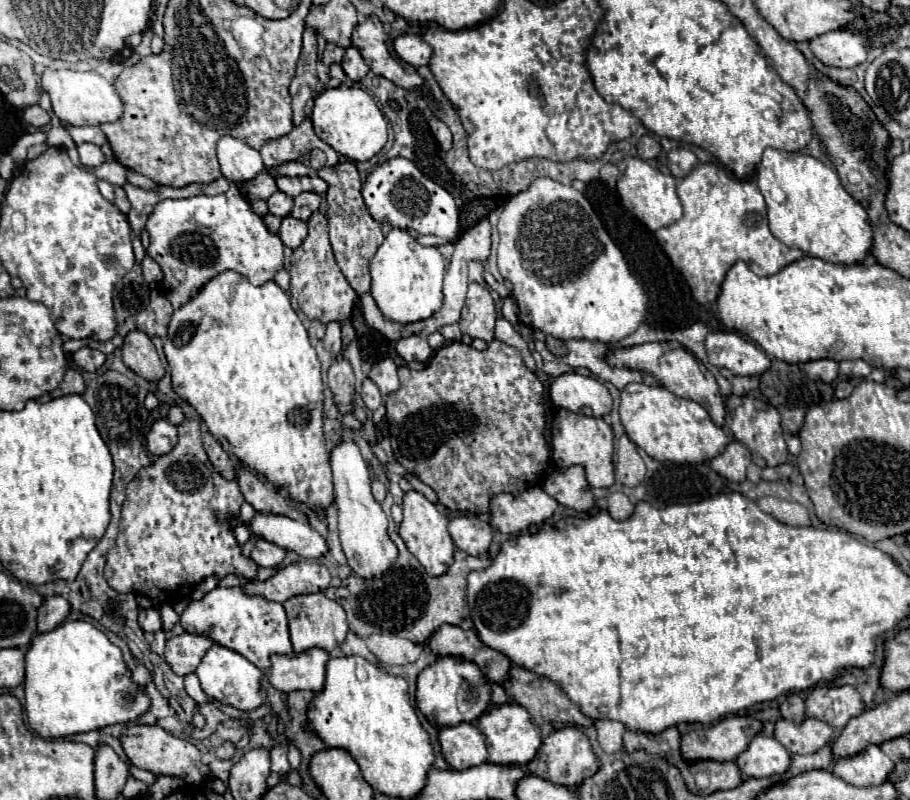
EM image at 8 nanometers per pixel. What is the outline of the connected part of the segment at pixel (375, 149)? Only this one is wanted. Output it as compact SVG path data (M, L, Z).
M361 82L354 86L339 86L321 92L313 100L311 120L315 134L335 152L343 154L353 162L365 162L379 154L388 139L388 126L391 126L379 102L361 86Z

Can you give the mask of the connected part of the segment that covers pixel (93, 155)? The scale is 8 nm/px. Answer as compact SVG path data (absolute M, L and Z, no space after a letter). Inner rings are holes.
M79 144L77 150L79 150L81 164L87 166L87 168L97 168L97 166L101 166L105 162L103 152L101 152L101 148L97 144Z

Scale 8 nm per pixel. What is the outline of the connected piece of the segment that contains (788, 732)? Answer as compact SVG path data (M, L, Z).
M805 718L803 724L795 726L789 720L779 720L775 724L775 738L791 752L791 754L813 754L823 748L835 730L817 718Z

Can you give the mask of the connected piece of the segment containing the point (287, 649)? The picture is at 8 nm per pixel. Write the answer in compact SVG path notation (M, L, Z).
M215 588L203 596L199 602L191 602L181 614L181 626L191 634L207 634L217 644L227 646L249 662L253 662L263 672L271 666L273 654L293 656L293 646L289 640L287 616L283 604L271 602L259 596L247 596L241 588Z

